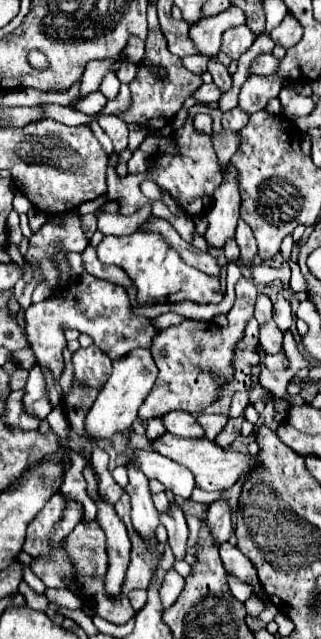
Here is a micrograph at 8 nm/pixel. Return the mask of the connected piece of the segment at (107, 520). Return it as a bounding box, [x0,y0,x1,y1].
[96,498,130,594]

